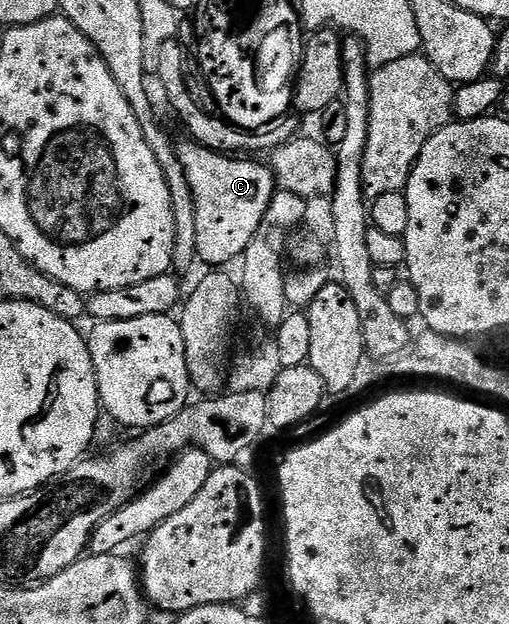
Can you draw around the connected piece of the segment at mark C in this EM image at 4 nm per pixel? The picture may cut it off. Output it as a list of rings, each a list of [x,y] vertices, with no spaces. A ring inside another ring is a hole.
[[[193,140],[177,143],[178,159],[184,168],[196,212],[196,252],[210,268],[241,259],[260,228],[268,204],[276,191],[274,171],[258,160],[218,153]],[[250,161],[250,162],[245,162]]]

